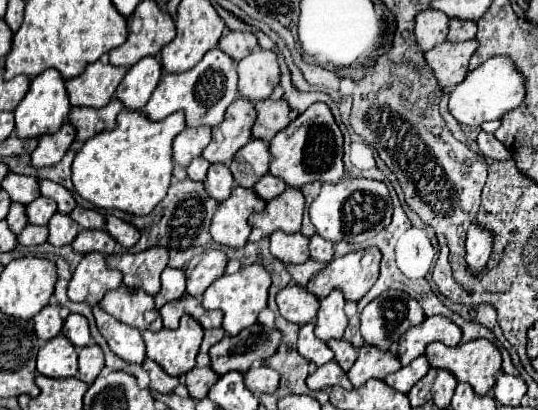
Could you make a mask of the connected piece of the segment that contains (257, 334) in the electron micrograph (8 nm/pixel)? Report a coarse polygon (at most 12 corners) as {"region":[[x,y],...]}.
{"region":[[243,329],[209,349],[217,375],[245,373],[277,351],[281,333]]}

